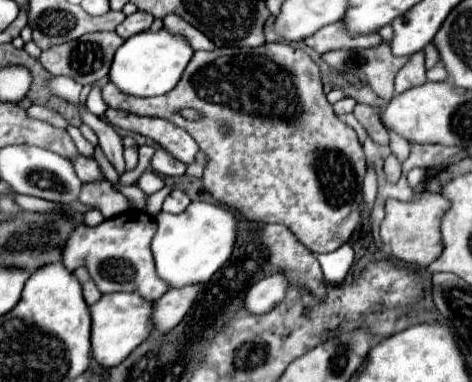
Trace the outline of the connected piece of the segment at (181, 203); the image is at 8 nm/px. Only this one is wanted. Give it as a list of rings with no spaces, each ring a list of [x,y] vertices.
[[[174,189],[174,191],[166,197],[166,201],[164,201],[164,205],[162,205],[162,211],[166,211],[166,213],[182,213],[188,205],[190,205],[188,195],[182,193],[182,191],[178,191],[178,189]]]

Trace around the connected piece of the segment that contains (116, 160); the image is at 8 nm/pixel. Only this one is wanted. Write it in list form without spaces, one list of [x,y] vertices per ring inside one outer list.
[[[80,107],[80,115],[82,115],[82,121],[94,129],[94,133],[98,135],[100,139],[100,147],[106,155],[106,159],[112,163],[112,167],[118,171],[118,175],[122,175],[126,171],[126,165],[124,165],[124,157],[122,157],[122,137],[116,133],[116,129],[106,123],[104,119],[92,115],[88,109]]]

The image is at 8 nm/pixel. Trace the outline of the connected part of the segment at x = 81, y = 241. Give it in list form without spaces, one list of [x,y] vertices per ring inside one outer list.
[[[126,211],[118,217],[104,219],[96,227],[78,225],[66,239],[62,247],[62,263],[66,269],[74,271],[78,267],[88,267],[90,277],[96,281],[102,293],[116,293],[116,291],[138,291],[148,301],[160,299],[170,285],[162,281],[154,267],[154,257],[150,251],[150,241],[156,235],[154,217],[146,211]]]

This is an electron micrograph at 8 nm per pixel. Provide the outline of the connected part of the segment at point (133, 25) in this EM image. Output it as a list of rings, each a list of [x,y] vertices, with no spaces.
[[[136,11],[134,15],[126,17],[118,27],[116,27],[116,33],[122,37],[122,39],[128,39],[132,37],[134,33],[142,33],[146,29],[150,29],[154,17],[150,13],[142,13],[142,11]]]

